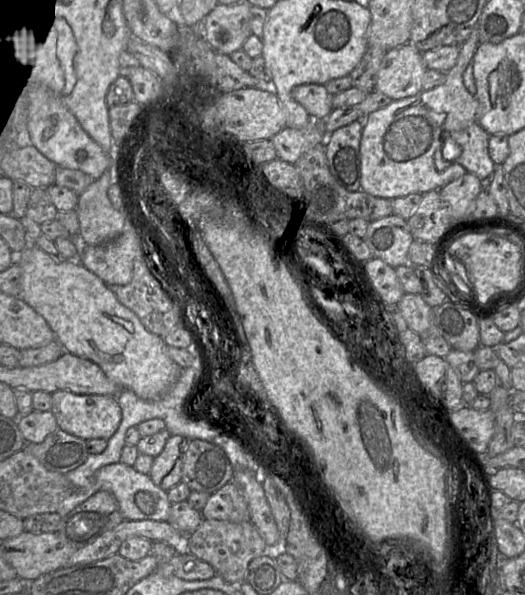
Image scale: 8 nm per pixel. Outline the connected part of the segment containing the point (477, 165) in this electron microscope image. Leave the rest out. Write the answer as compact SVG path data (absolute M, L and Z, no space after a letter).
M478 122L450 133L434 153L436 169L443 171L452 164L460 164L480 180L488 181L495 170L489 155L489 137Z

